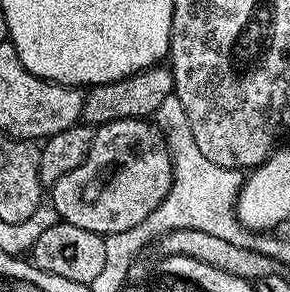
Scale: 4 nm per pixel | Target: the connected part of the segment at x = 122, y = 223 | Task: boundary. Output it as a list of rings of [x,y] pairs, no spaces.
[[[142,117],[114,118],[102,123],[94,131],[86,156],[50,187],[50,205],[55,207],[62,221],[77,224],[79,228],[89,228],[89,232],[106,236],[132,228],[163,202],[172,186],[171,156],[159,126],[151,122],[150,126],[147,122],[150,121]]]

